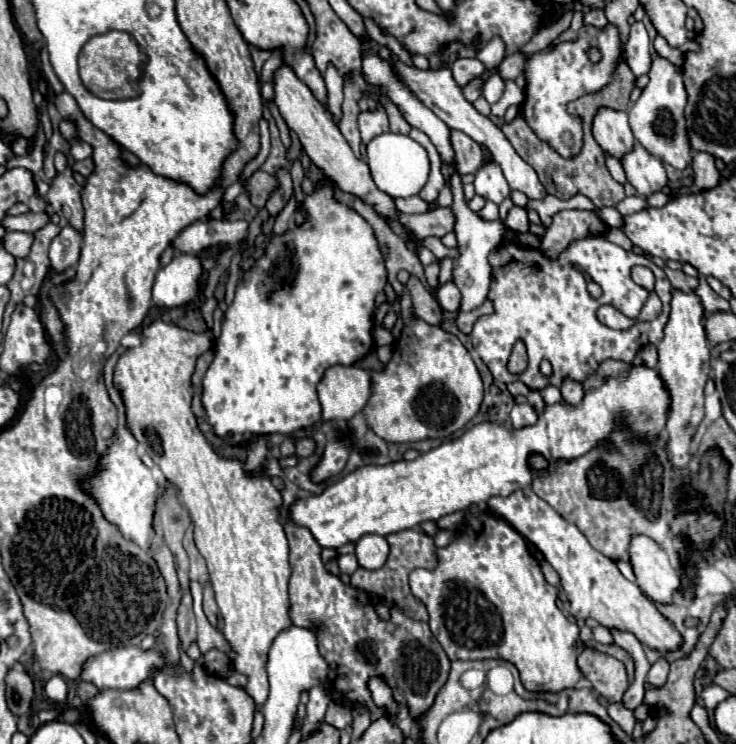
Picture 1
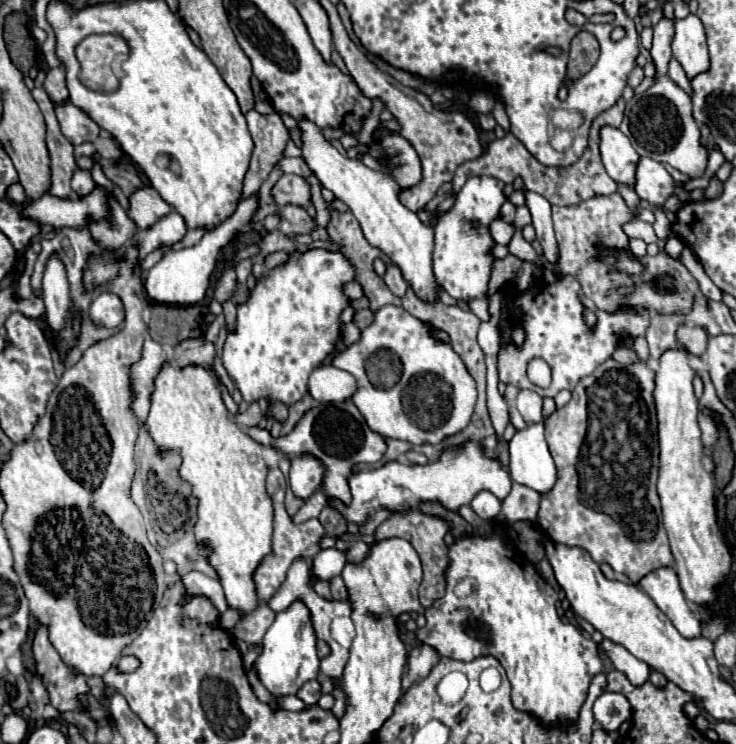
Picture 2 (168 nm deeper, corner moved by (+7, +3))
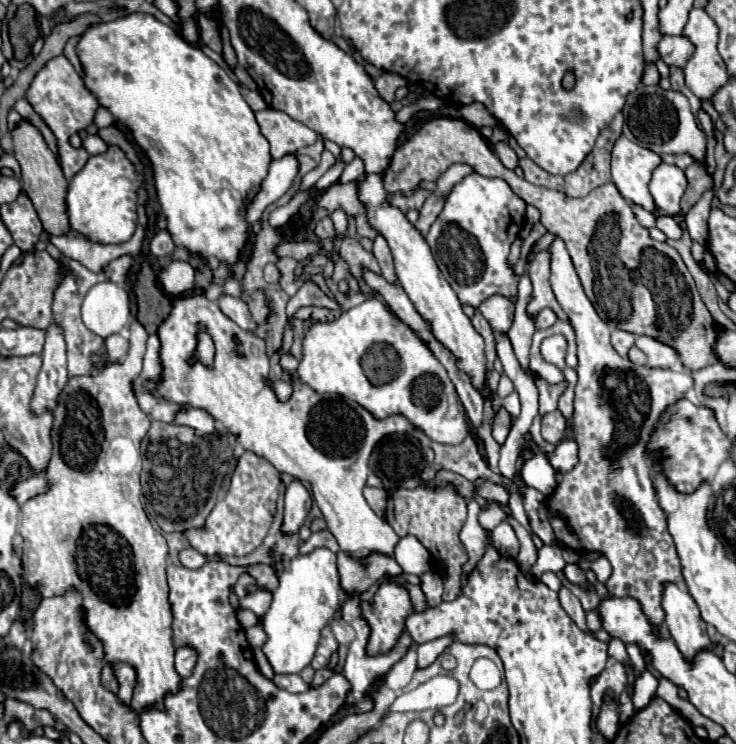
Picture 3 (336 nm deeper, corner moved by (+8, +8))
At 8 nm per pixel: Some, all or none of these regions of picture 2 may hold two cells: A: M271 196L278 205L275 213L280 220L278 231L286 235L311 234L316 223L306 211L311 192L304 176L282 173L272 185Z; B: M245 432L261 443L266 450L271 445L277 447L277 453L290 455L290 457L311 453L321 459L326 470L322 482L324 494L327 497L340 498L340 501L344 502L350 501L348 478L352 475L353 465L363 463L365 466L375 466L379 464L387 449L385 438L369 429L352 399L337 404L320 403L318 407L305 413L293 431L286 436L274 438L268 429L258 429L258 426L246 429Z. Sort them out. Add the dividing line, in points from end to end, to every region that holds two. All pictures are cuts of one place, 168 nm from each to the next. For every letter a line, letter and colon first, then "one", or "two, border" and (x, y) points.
A: two, border (278, 206), (291, 203), (305, 208)
B: one

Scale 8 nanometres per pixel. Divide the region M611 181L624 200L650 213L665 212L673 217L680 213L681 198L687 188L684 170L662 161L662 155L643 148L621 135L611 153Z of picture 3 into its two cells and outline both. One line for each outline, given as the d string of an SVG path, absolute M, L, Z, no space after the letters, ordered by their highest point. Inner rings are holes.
M621 135L611 153L611 181L624 200L658 214L659 208L649 192L649 182L662 162L662 155Z
M660 163L652 174L649 192L656 201L659 211L673 217L680 213L681 198L687 188L684 170L672 164Z

